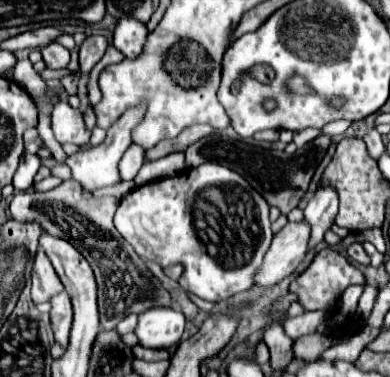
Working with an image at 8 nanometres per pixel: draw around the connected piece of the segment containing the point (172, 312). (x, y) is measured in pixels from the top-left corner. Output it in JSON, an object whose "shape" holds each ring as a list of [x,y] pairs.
{"shape":[[[152,308],[138,316],[134,334],[140,346],[170,348],[180,342],[184,324],[184,314],[178,308]]]}

